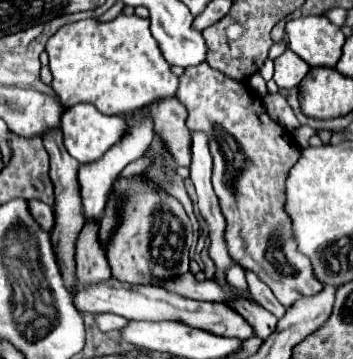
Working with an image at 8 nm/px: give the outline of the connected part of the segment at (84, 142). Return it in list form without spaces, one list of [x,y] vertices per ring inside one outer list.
[[[80,103],[64,111],[62,115],[62,133],[64,133],[64,147],[78,163],[92,163],[100,159],[120,137],[126,133],[126,125],[120,117],[108,117],[94,109],[94,105]]]

